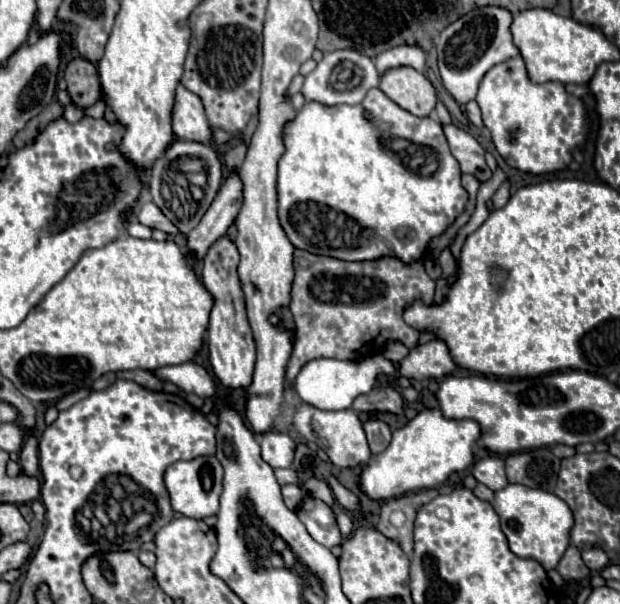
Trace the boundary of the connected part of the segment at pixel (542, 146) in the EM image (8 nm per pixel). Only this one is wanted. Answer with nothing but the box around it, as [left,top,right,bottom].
[475,55,591,175]

